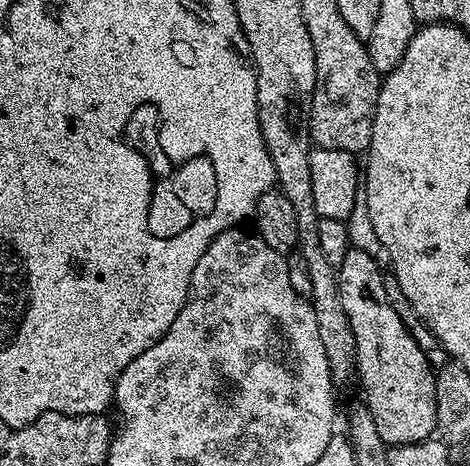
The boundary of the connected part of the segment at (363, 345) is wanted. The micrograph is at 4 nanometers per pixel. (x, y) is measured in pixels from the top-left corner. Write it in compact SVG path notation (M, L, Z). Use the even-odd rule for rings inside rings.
M349 246L346 257L342 257L336 272L338 277L338 293L342 293L342 309L346 309L346 317L350 317L350 329L354 329L356 342L356 369L358 383L364 386L363 402L368 404L374 417L374 425L378 425L378 433L382 441L391 446L417 443L429 438L436 429L436 398L434 397L433 364L428 364L420 343L408 332L402 316L396 312L392 299L388 296L388 287L384 284L384 275L380 272L377 256Z

